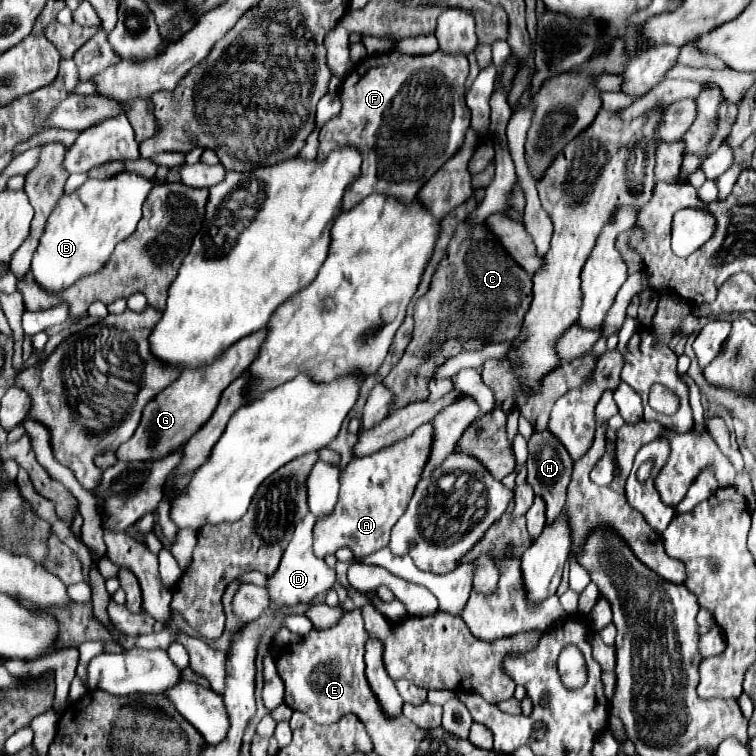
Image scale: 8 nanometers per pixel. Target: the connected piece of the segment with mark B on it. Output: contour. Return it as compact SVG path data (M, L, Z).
M119 172L111 178L89 178L73 194L63 194L59 206L53 208L45 234L33 256L31 272L47 292L61 292L87 272L97 272L105 266L115 246L135 232L141 220L141 206L147 200L153 184L137 172Z

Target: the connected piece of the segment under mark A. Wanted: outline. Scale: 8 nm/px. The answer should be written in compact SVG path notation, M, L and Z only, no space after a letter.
M423 424L409 438L397 440L375 454L351 460L339 474L341 492L335 510L317 518L313 528L315 556L325 558L327 554L335 554L339 548L347 546L353 550L355 558L359 558L385 548L393 524L399 520L401 512L405 512L405 504L409 504L409 496L413 496L413 490L421 480L431 446L433 426Z

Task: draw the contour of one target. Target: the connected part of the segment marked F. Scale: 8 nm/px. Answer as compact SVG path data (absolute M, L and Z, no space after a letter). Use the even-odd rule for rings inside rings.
M399 50L381 54L381 56L367 56L363 58L355 70L343 80L341 92L341 112L339 116L331 118L319 134L319 154L329 156L329 152L341 146L353 146L363 154L363 170L359 180L355 180L343 198L343 212L351 210L369 194L385 194L395 196L401 202L413 202L413 192L419 188L461 148L465 132L471 122L471 112L465 104L465 78L469 74L469 62L465 54L447 54L437 50L429 56L409 56L401 54Z

